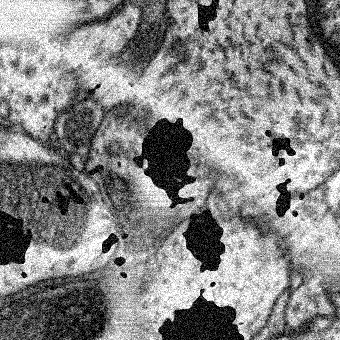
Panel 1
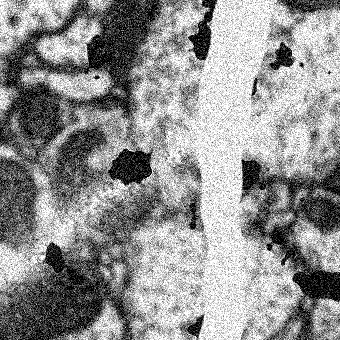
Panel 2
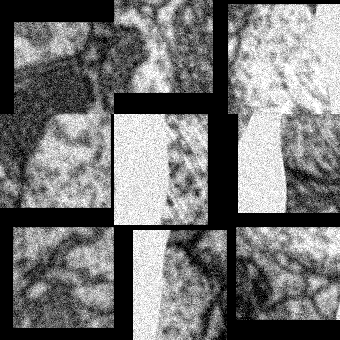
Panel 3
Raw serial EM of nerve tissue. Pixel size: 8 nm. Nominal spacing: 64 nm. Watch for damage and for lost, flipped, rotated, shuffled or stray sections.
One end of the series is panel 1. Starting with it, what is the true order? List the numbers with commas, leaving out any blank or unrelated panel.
1, 2, 3

